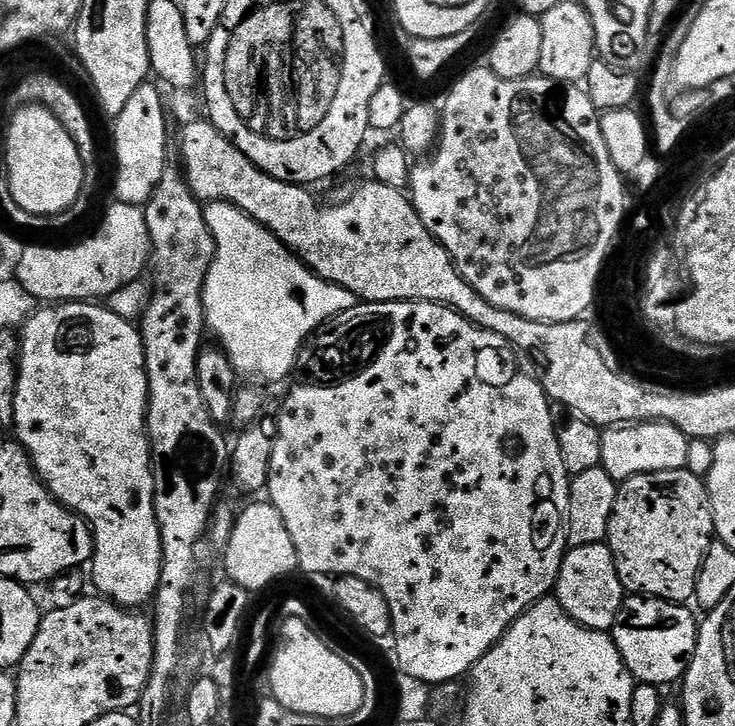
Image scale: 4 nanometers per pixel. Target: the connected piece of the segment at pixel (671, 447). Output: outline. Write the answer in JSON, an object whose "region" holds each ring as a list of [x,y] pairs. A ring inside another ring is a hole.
{"region":[[[649,420],[646,424],[629,424],[603,429],[602,458],[600,467],[612,475],[617,482],[623,482],[651,472],[686,468],[686,450],[689,436],[678,426]]]}

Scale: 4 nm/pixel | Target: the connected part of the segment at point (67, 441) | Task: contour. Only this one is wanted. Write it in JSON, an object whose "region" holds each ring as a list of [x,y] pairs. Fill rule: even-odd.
{"region":[[[61,302],[55,306],[40,306],[22,326],[19,333],[20,360],[18,386],[14,402],[15,439],[28,451],[32,467],[40,475],[40,481],[48,487],[48,493],[59,504],[64,504],[72,512],[77,512],[92,529],[92,584],[103,599],[120,605],[125,610],[136,610],[153,599],[162,574],[162,538],[158,534],[158,522],[154,514],[154,474],[152,473],[152,448],[148,444],[148,375],[144,361],[144,343],[137,325],[123,320],[100,302]]]}

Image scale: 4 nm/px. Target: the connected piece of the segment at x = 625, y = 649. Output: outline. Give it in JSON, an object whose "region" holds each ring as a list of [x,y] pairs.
{"region":[[[629,595],[614,622],[610,633],[612,641],[622,654],[622,662],[632,677],[641,684],[665,686],[683,681],[688,663],[696,649],[698,616],[680,602],[663,600],[657,596]]]}

